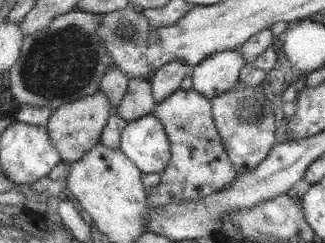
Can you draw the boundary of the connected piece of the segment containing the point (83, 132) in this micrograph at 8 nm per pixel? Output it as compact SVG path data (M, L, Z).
M99 92L78 98L75 102L55 109L47 126L53 146L59 150L62 161L68 164L75 163L100 143L101 132L111 118L112 109L108 97Z

